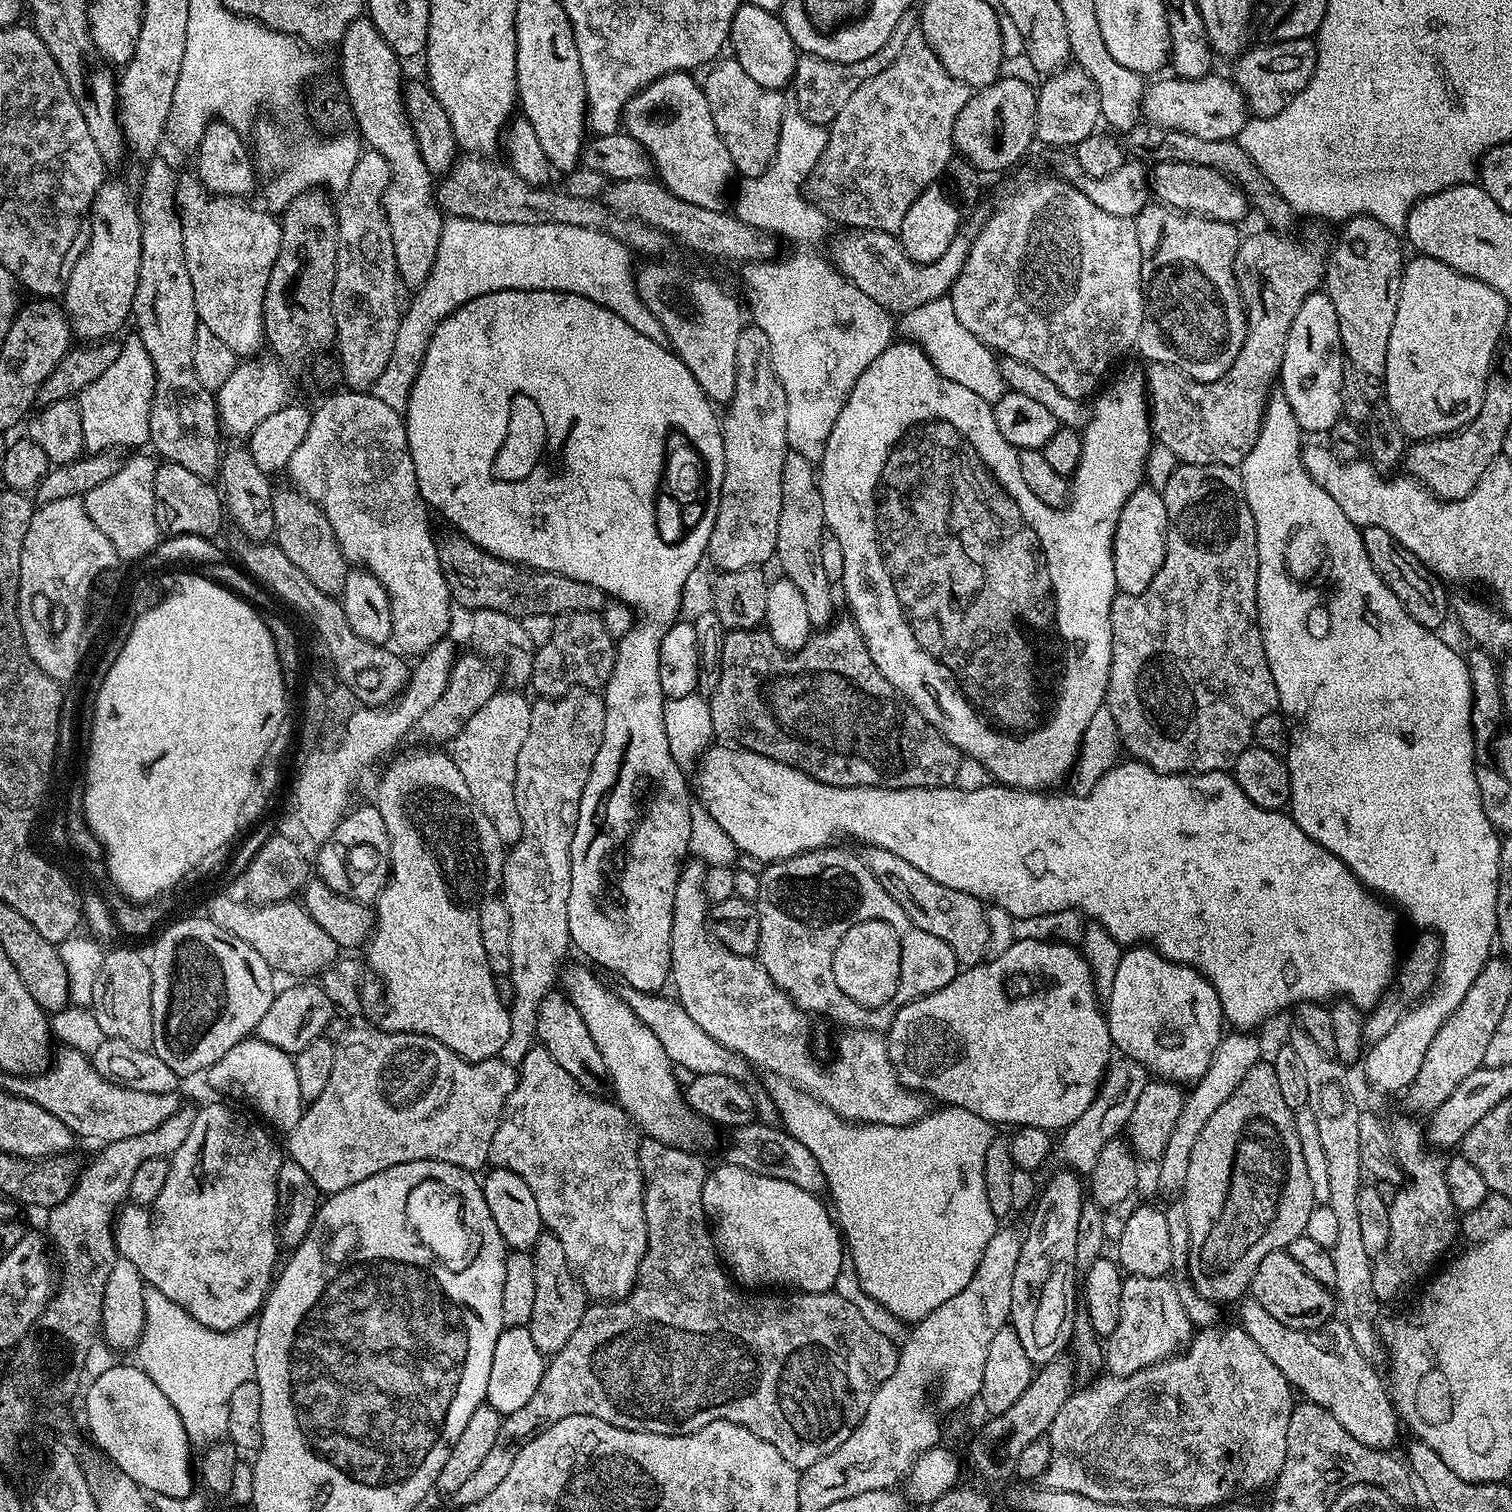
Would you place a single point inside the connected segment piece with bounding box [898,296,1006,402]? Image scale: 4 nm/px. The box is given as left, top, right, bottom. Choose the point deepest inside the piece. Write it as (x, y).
(956, 354)

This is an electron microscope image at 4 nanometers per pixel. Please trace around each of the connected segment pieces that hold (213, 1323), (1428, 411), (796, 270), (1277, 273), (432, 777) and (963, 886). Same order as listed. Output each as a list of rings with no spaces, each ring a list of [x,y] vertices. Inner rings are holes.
[[[227,1103],[224,1104],[208,1104],[204,1109],[201,1107],[197,1111],[194,1122],[190,1126],[190,1135],[186,1137],[186,1142],[182,1142],[182,1146],[178,1146],[178,1150],[170,1158],[170,1178],[166,1178],[166,1190],[162,1190],[162,1194],[158,1194],[154,1210],[148,1206],[125,1207],[117,1215],[114,1225],[117,1253],[123,1259],[134,1262],[134,1266],[138,1266],[138,1274],[142,1274],[145,1285],[149,1288],[162,1290],[162,1294],[166,1294],[166,1298],[170,1298],[170,1302],[174,1302],[183,1315],[189,1316],[190,1319],[198,1321],[202,1326],[206,1326],[215,1332],[234,1330],[238,1326],[249,1323],[259,1313],[260,1309],[264,1307],[264,1300],[268,1297],[268,1291],[272,1289],[274,1273],[278,1268],[276,1259],[279,1258],[280,1252],[282,1253],[280,1236],[276,1232],[278,1209],[280,1208],[278,1202],[278,1174],[285,1161],[281,1145],[279,1148],[272,1141],[271,1134],[273,1135],[273,1133],[263,1123],[257,1122],[255,1119],[252,1119],[253,1121],[247,1120],[242,1113],[227,1108],[227,1106],[232,1106]]]
[[[1417,255],[1415,259],[1409,259],[1404,265],[1402,286],[1398,298],[1398,314],[1394,314],[1394,330],[1390,330],[1390,346],[1386,350],[1386,374],[1382,381],[1388,409],[1394,414],[1394,418],[1400,429],[1404,431],[1405,437],[1411,438],[1413,441],[1431,440],[1434,436],[1450,436],[1467,426],[1480,413],[1488,378],[1494,371],[1492,355],[1495,354],[1496,347],[1500,344],[1500,335],[1503,334],[1504,327],[1508,324],[1508,308],[1510,308],[1509,301],[1504,300],[1502,294],[1498,294],[1498,290],[1486,286],[1486,282],[1478,282],[1474,278],[1463,276],[1458,270],[1454,270],[1443,264],[1442,261],[1429,256]]]
[[[796,252],[793,256],[782,257],[781,260],[772,259],[768,258],[763,262],[748,262],[743,265],[744,284],[748,287],[748,300],[752,303],[751,319],[766,334],[768,350],[772,353],[772,365],[776,376],[782,382],[782,390],[786,390],[786,438],[789,449],[802,454],[802,458],[819,462],[824,453],[826,438],[830,438],[830,430],[834,430],[834,422],[838,422],[838,414],[842,414],[842,406],[846,406],[846,398],[850,394],[850,390],[854,390],[854,382],[858,382],[862,370],[866,370],[866,366],[870,366],[870,362],[874,362],[874,358],[878,358],[878,354],[885,352],[889,344],[893,343],[894,316],[882,306],[878,306],[878,302],[874,302],[874,298],[870,298],[870,294],[862,294],[862,290],[858,290],[858,286],[854,286],[854,282],[850,282],[835,268],[831,259],[824,257],[823,260],[816,252]]]
[[[1265,231],[1256,232],[1253,236],[1245,235],[1240,241],[1240,249],[1236,251],[1236,283],[1248,313],[1248,333],[1230,370],[1209,384],[1192,380],[1168,364],[1149,363],[1148,372],[1143,373],[1152,435],[1159,444],[1174,450],[1177,461],[1185,464],[1225,464],[1236,468],[1244,461],[1246,454],[1250,454],[1264,421],[1268,397],[1272,395],[1280,375],[1286,338],[1298,314],[1298,306],[1302,306],[1310,294],[1321,291],[1324,283],[1326,244],[1324,248],[1320,240],[1295,240],[1292,234]]]
[[[436,746],[420,748],[414,749],[413,752],[402,753],[381,774],[380,785],[376,788],[376,800],[374,800],[374,807],[382,814],[382,822],[386,822],[386,834],[390,834],[390,858],[392,859],[388,884],[374,901],[376,927],[366,945],[368,964],[380,975],[380,980],[384,983],[384,1004],[388,1007],[378,1024],[386,1032],[417,1032],[426,1034],[430,1038],[438,1038],[442,1046],[454,1050],[454,1054],[458,1054],[464,1060],[473,1062],[491,1060],[499,1057],[506,1038],[510,1038],[510,1014],[508,1008],[498,1002],[496,977],[492,975],[490,962],[486,962],[486,950],[482,950],[482,930],[478,930],[478,914],[482,897],[485,894],[495,893],[492,891],[495,888],[497,891],[501,887],[504,878],[506,844],[501,840],[490,818],[486,818],[486,814],[482,814],[474,798],[470,798],[470,790],[462,778],[462,773],[458,771],[458,766],[454,766],[451,755]]]
[[[724,742],[709,747],[708,751],[700,757],[698,767],[695,771],[696,770],[694,788],[698,793],[699,803],[710,814],[710,818],[714,818],[714,822],[718,822],[718,826],[722,826],[722,830],[726,830],[726,834],[730,834],[730,842],[734,842],[737,853],[744,855],[745,852],[746,855],[753,856],[756,860],[761,860],[761,865],[767,866],[774,864],[778,860],[785,860],[791,856],[796,856],[799,852],[809,852],[815,848],[826,848],[833,842],[839,841],[836,840],[839,836],[849,836],[852,840],[861,840],[861,845],[888,850],[890,854],[898,854],[898,858],[906,858],[906,862],[910,862],[910,866],[918,866],[918,870],[922,870],[922,874],[926,874],[929,878],[934,878],[934,882],[942,882],[942,886],[950,886],[950,890],[962,890],[966,894],[974,894],[974,898],[983,900],[985,905],[1006,910],[1014,918],[1018,916],[1054,914],[1058,910],[1070,910],[1071,908],[1075,908],[1077,912],[1083,914],[1089,921],[1103,926],[1110,934],[1110,938],[1114,938],[1122,946],[1147,946],[1154,949],[1158,954],[1162,954],[1168,960],[1173,960],[1176,964],[1185,964],[1193,968],[1195,972],[1201,972],[1210,982],[1210,986],[1214,986],[1214,990],[1218,994],[1218,1002],[1224,1011],[1225,1021],[1227,1021],[1229,1025],[1232,1023],[1233,1025],[1231,1027],[1236,1030],[1256,1030],[1252,1028],[1258,1027],[1267,1016],[1272,1016],[1275,1012],[1282,1011],[1283,1008],[1289,1007],[1288,1009],[1291,1009],[1297,1004],[1304,1004],[1307,1000],[1332,1002],[1337,998],[1343,998],[1354,1002],[1361,1010],[1375,1008],[1376,1005],[1384,999],[1389,989],[1391,989],[1394,983],[1394,977],[1398,971],[1398,956],[1396,960],[1397,909],[1393,907],[1391,903],[1385,902],[1381,897],[1377,896],[1375,892],[1368,891],[1368,889],[1361,884],[1360,879],[1358,879],[1337,856],[1330,854],[1330,850],[1326,850],[1321,844],[1314,842],[1314,838],[1307,836],[1307,834],[1293,822],[1291,815],[1289,815],[1287,811],[1266,810],[1262,806],[1254,806],[1254,802],[1250,802],[1250,798],[1246,798],[1246,794],[1242,794],[1242,786],[1238,786],[1235,775],[1229,774],[1227,771],[1193,772],[1191,774],[1159,772],[1150,767],[1149,764],[1144,764],[1141,760],[1128,758],[1123,762],[1117,762],[1108,773],[1103,774],[1102,778],[1098,779],[1097,785],[1094,786],[1090,794],[1086,797],[1078,797],[1073,794],[1052,796],[1056,794],[1048,790],[1025,792],[1019,788],[1005,788],[1003,786],[989,786],[984,789],[970,790],[969,792],[955,786],[943,788],[875,788],[874,786],[850,786],[849,788],[843,788],[842,786],[823,784],[814,778],[810,778],[805,772],[798,770],[794,766],[786,766],[782,762],[774,762],[774,758],[766,758],[762,754],[754,754],[750,750],[729,746]]]

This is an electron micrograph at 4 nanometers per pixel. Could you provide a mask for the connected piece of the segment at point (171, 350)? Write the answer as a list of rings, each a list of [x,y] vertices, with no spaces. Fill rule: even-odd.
[[[156,158],[151,161],[152,164],[144,172],[144,181],[140,184],[140,192],[138,188],[138,199],[136,201],[136,209],[140,212],[140,229],[142,230],[142,262],[138,270],[138,286],[134,294],[134,302],[132,303],[132,316],[134,324],[136,320],[135,331],[140,337],[142,346],[146,346],[146,354],[150,354],[150,362],[154,362],[154,374],[156,375],[156,385],[154,386],[154,398],[150,406],[150,434],[148,435],[151,447],[156,447],[155,455],[163,458],[169,464],[177,464],[178,466],[186,466],[186,470],[194,470],[194,474],[205,478],[212,478],[220,471],[222,445],[220,446],[219,436],[222,436],[222,429],[216,414],[216,398],[214,393],[206,390],[206,386],[202,386],[202,382],[198,382],[198,374],[194,370],[194,338],[196,337],[196,307],[194,306],[194,286],[190,282],[190,270],[186,270],[186,254],[182,246],[182,222],[180,214],[176,211],[176,181],[177,173],[172,173],[172,168],[166,161]]]

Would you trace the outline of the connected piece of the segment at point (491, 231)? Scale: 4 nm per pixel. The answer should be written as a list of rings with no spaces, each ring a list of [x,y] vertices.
[[[448,216],[442,226],[442,236],[438,238],[438,258],[434,258],[434,266],[428,275],[428,281],[424,283],[423,288],[419,289],[413,295],[416,297],[413,298],[412,305],[409,308],[407,305],[406,311],[401,315],[398,335],[394,338],[394,354],[390,354],[390,363],[387,364],[386,370],[382,370],[382,374],[378,374],[378,382],[372,384],[370,389],[372,395],[379,398],[381,402],[386,402],[386,406],[390,406],[390,410],[403,413],[404,409],[408,406],[410,390],[416,381],[420,364],[424,361],[424,352],[428,349],[428,343],[436,327],[444,319],[460,309],[466,302],[470,302],[482,294],[490,294],[498,290],[550,290],[551,292],[578,294],[582,298],[590,298],[594,302],[606,306],[606,310],[618,314],[618,318],[622,318],[622,322],[627,322],[630,326],[634,326],[634,330],[638,330],[638,334],[646,334],[646,338],[650,338],[659,344],[667,345],[668,339],[666,338],[666,330],[662,330],[662,322],[658,322],[658,318],[654,318],[654,314],[650,314],[646,302],[642,302],[642,298],[638,294],[638,290],[636,289],[636,272],[634,271],[634,264],[632,268],[632,259],[634,259],[634,253],[631,248],[626,247],[621,240],[614,238],[608,231],[603,232],[597,228],[562,226],[561,224],[499,224],[498,222],[478,222],[477,220],[462,218],[461,216]]]

